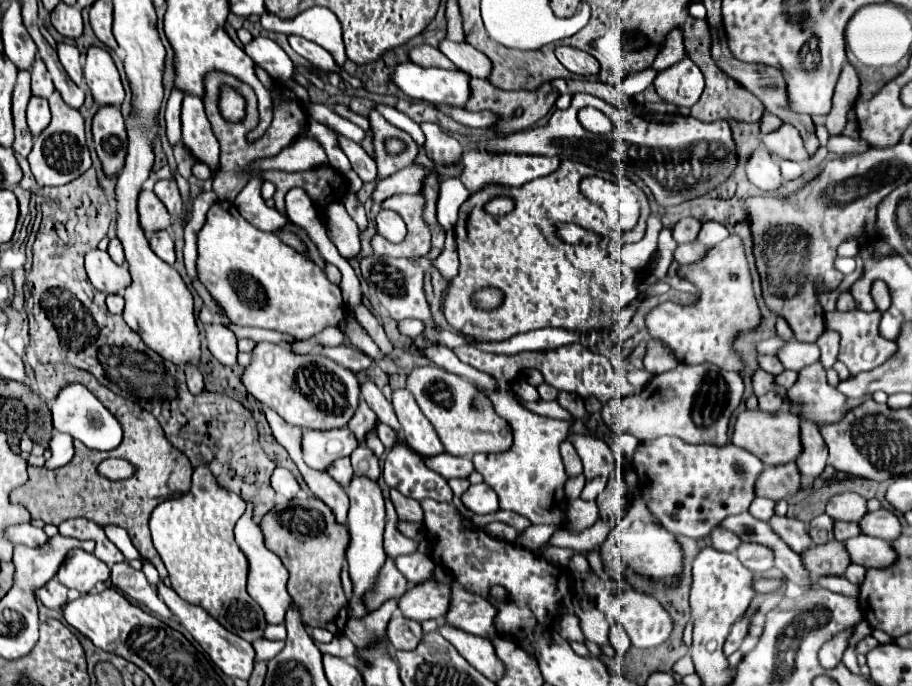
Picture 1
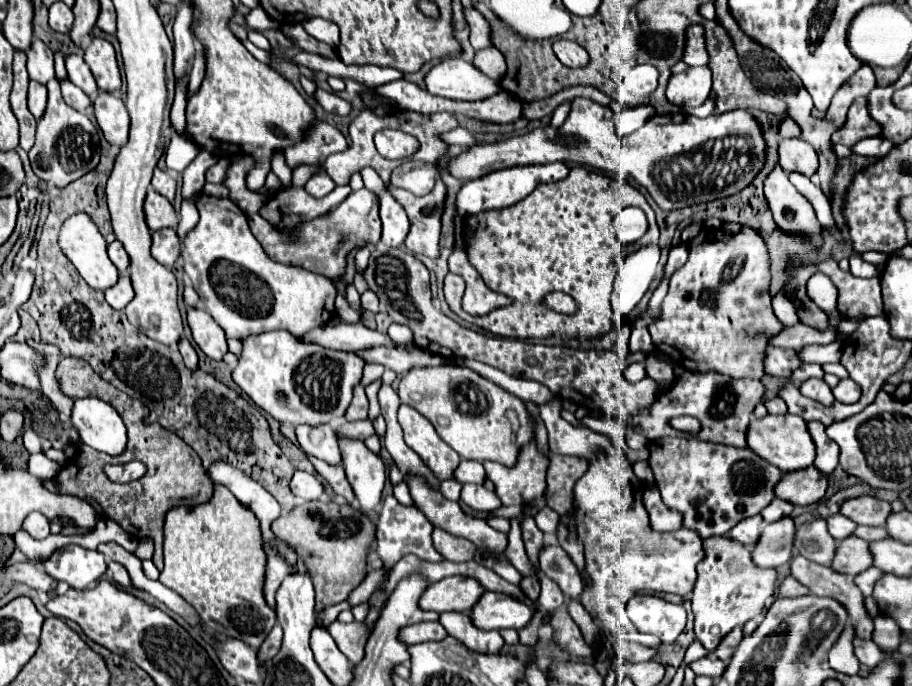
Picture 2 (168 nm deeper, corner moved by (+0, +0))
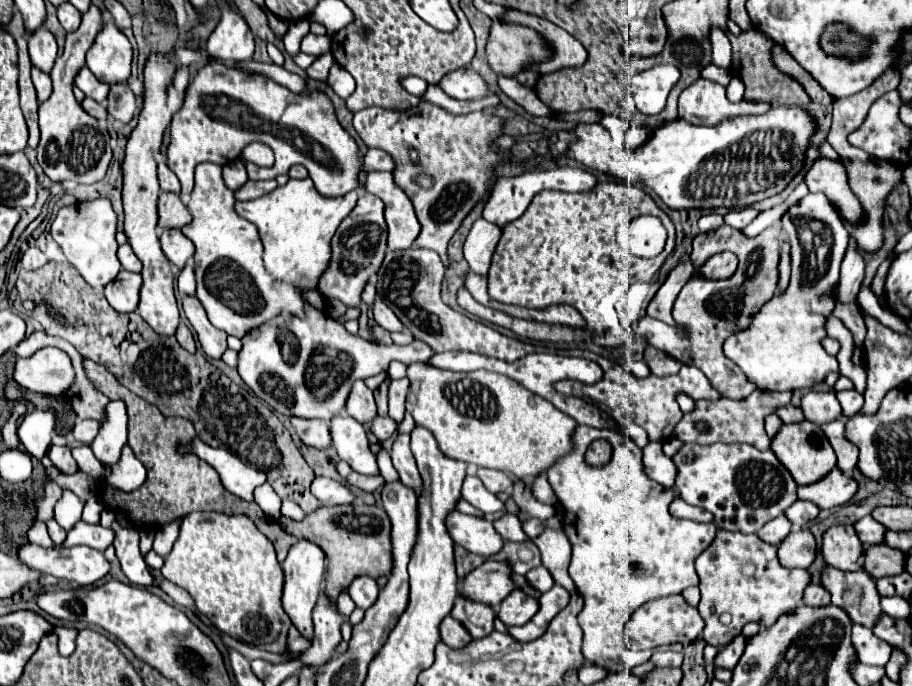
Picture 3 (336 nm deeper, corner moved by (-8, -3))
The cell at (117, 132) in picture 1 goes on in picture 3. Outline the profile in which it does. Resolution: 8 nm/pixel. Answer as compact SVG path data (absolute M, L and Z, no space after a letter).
M112 85L108 95L108 115L112 115L116 121L128 125L136 111L136 97L130 91L130 87L124 85Z

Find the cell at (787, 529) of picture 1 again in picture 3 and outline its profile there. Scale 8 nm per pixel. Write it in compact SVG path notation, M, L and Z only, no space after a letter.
M834 525L822 535L822 557L830 567L840 571L860 571L864 561L864 547L856 537L852 525Z

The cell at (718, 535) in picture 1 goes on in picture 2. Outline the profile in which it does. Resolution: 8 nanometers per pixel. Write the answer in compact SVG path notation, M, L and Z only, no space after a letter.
M752 516L742 520L738 526L734 526L734 530L730 530L730 538L736 538L738 542L742 542L744 546L754 544L760 538L760 526L762 526L762 518L760 516Z

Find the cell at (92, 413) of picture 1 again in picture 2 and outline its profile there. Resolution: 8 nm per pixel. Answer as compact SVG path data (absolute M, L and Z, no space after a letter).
M78 398L72 410L72 424L82 444L118 456L126 446L126 426L120 414L100 398Z

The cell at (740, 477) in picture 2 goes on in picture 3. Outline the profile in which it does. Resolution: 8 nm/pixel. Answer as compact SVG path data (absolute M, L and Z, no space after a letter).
M686 443L680 447L680 451L672 457L678 473L676 473L676 491L680 497L696 507L702 507L714 515L714 523L718 529L726 531L740 531L740 533L756 533L764 523L778 517L792 505L796 497L796 481L792 481L792 475L772 457L772 451L758 451L752 445L726 445L726 443L714 443L714 445L696 445Z

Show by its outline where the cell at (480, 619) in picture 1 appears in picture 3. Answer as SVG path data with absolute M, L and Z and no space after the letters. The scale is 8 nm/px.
M514 589L502 603L498 609L498 619L506 625L506 627L516 627L516 625L526 625L534 613L538 611L538 601L528 597L524 591Z

